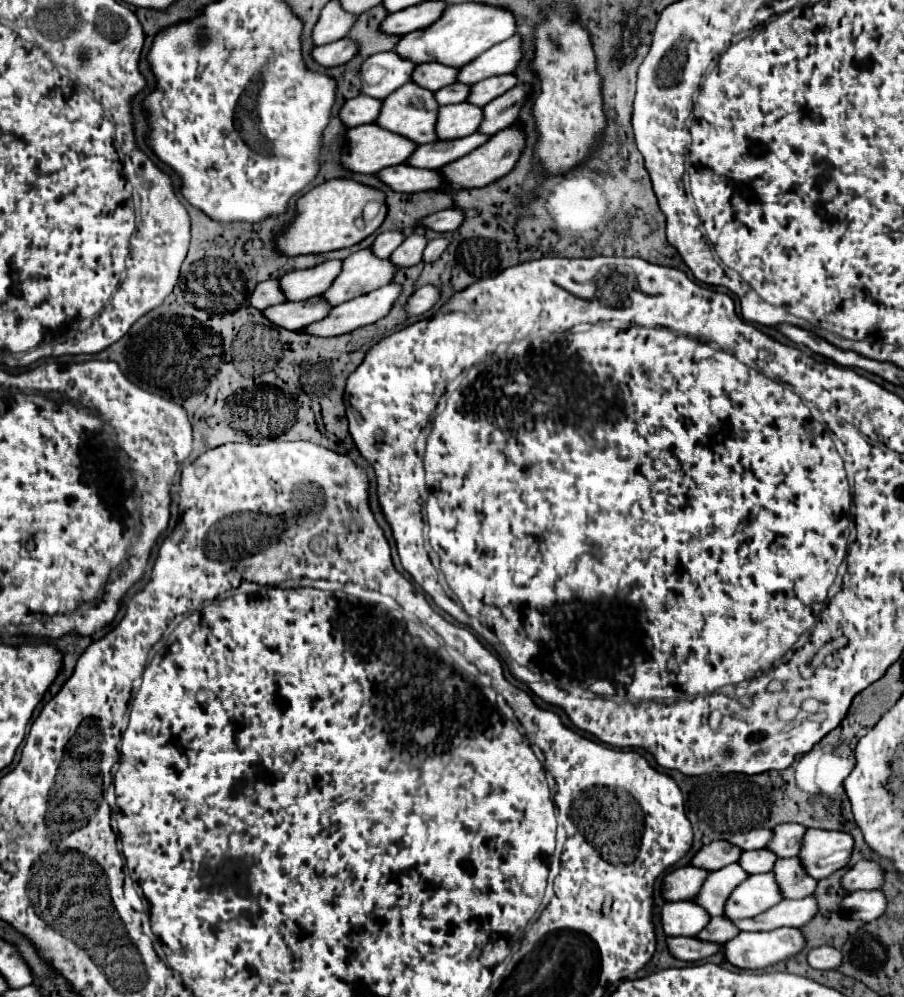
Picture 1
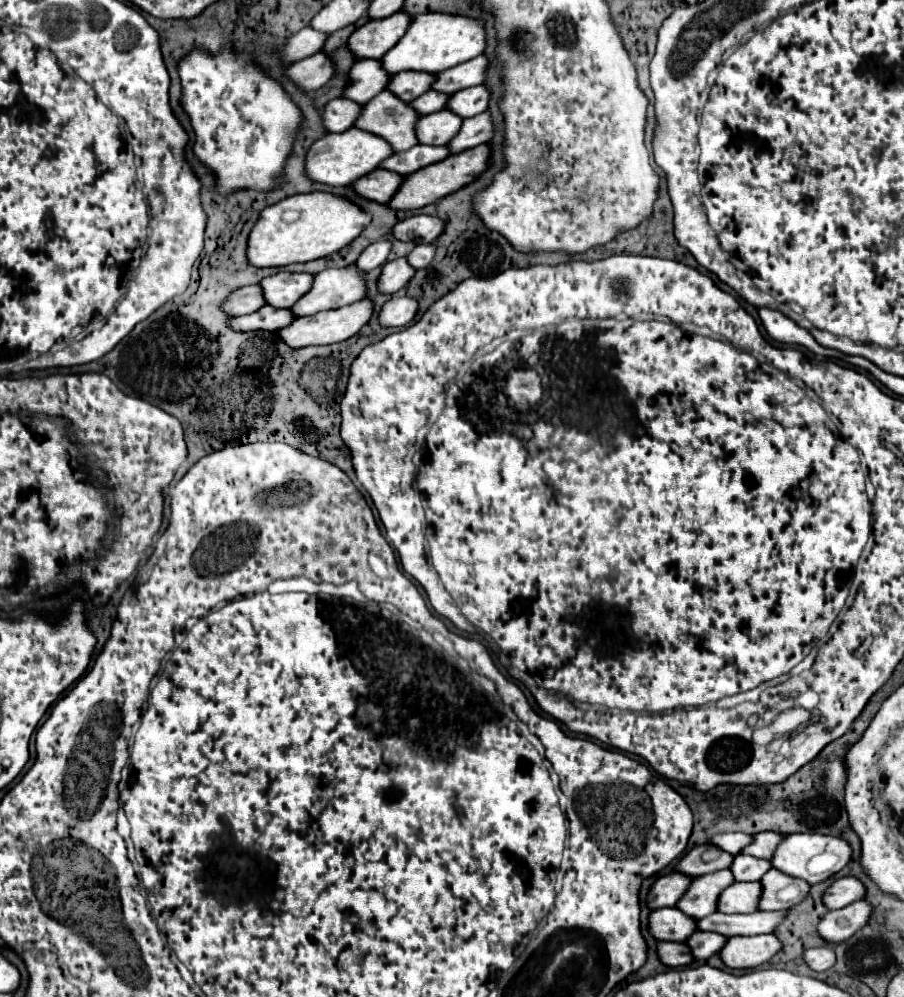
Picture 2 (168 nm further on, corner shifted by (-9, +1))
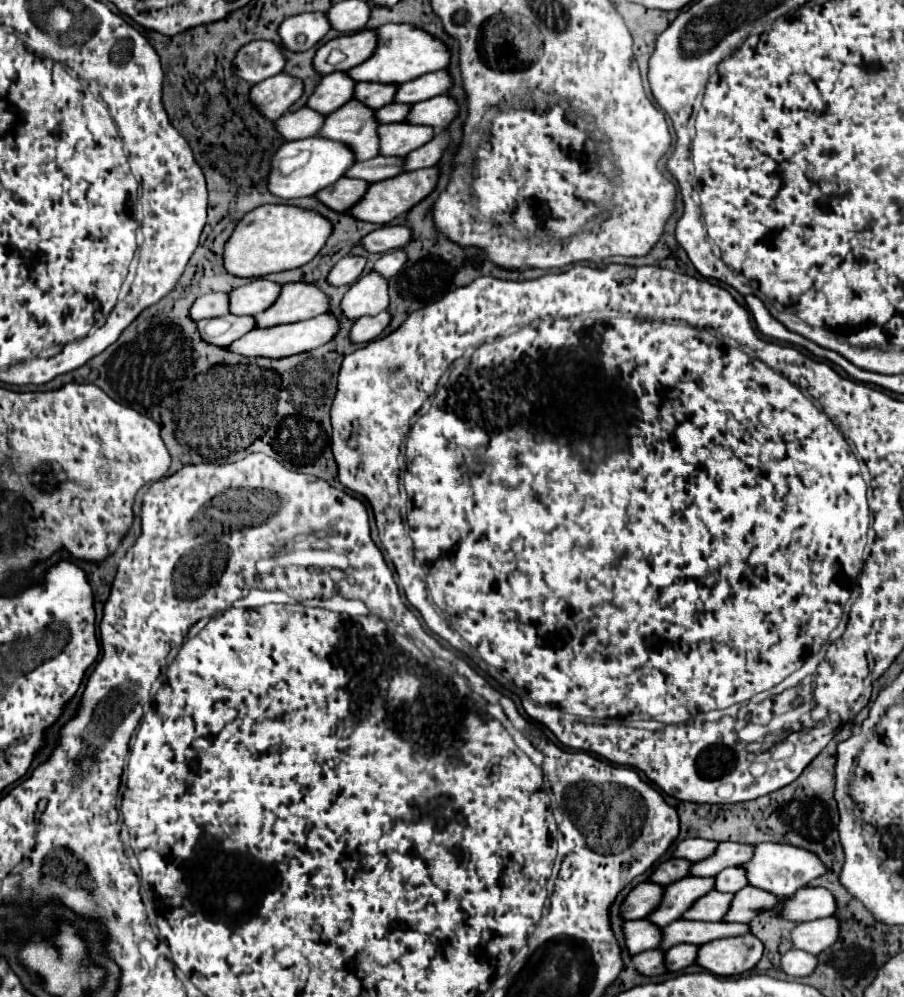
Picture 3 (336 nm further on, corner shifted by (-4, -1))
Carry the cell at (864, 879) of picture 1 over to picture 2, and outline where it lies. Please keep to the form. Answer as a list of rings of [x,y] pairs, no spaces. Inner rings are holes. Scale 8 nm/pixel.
[[[842,877],[836,879],[826,891],[824,891],[824,907],[826,909],[842,909],[854,901],[864,899],[864,885],[858,879],[850,879],[850,877]]]

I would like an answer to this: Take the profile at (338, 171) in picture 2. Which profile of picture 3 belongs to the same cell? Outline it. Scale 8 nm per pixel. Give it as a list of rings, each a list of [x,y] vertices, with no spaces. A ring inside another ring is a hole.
[[[311,137],[289,141],[273,155],[271,173],[269,173],[269,191],[281,199],[295,199],[305,195],[315,195],[319,189],[325,189],[345,177],[347,169],[355,165],[355,153],[337,141],[325,137]]]

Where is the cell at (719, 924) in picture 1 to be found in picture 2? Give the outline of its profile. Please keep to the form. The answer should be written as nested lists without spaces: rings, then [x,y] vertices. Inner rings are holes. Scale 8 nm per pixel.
[[[696,931],[686,941],[686,945],[690,947],[692,957],[696,961],[706,961],[708,957],[716,955],[724,943],[726,943],[726,939],[722,935],[712,935],[712,933],[704,933],[704,931]]]

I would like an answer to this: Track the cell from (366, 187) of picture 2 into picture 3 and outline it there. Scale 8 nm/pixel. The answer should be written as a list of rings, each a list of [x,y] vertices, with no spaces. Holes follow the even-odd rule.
[[[341,177],[341,181],[337,181],[335,185],[329,185],[327,189],[321,189],[315,197],[335,211],[349,211],[351,205],[363,199],[363,193],[367,193],[367,185],[371,183],[363,179]]]

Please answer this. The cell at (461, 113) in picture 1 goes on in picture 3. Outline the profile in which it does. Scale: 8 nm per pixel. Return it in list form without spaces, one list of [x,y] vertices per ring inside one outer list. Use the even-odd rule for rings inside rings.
[[[407,121],[387,123],[379,127],[381,137],[381,153],[383,155],[399,155],[405,157],[421,145],[429,143],[435,135],[435,129],[429,125],[411,125]]]

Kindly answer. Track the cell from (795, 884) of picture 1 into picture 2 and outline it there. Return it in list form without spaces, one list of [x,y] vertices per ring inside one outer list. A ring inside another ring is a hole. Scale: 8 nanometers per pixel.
[[[768,871],[762,879],[762,895],[758,899],[758,911],[786,911],[808,895],[808,883],[800,879],[788,879],[780,871]]]

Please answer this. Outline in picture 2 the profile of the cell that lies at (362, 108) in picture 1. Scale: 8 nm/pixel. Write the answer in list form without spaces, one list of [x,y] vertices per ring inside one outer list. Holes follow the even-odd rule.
[[[332,99],[322,109],[322,127],[328,133],[342,133],[350,129],[360,113],[360,105],[352,103],[350,99]]]

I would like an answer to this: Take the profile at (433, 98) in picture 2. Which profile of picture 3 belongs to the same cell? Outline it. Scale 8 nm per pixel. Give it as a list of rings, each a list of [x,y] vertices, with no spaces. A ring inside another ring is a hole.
[[[385,105],[381,109],[375,111],[377,115],[377,121],[379,123],[395,123],[395,121],[405,121],[407,119],[407,113],[411,111],[411,105]]]

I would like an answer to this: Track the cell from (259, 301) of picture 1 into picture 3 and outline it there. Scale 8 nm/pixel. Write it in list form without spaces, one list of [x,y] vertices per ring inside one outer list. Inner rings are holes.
[[[209,293],[199,297],[191,307],[191,319],[213,319],[229,313],[229,293]]]

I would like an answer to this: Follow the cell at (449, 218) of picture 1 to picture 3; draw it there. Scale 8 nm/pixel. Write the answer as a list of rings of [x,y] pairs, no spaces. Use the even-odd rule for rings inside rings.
[[[383,225],[363,237],[363,247],[371,253],[387,253],[411,243],[411,229],[407,225]]]

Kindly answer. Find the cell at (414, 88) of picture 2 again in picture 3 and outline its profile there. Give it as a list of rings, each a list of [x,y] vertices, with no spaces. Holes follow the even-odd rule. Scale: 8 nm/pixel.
[[[359,83],[355,87],[355,99],[369,107],[383,107],[395,101],[395,89],[399,85],[383,85],[383,83]]]

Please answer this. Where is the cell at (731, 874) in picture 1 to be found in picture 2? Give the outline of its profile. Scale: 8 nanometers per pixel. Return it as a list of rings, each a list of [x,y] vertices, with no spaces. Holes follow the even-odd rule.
[[[728,869],[694,877],[690,883],[690,889],[682,895],[676,907],[682,913],[692,915],[692,919],[702,919],[704,915],[712,915],[716,911],[720,891],[724,891],[724,887],[732,883],[734,879]]]

